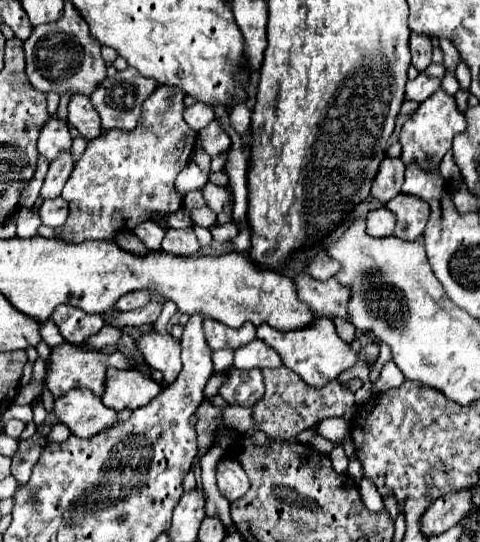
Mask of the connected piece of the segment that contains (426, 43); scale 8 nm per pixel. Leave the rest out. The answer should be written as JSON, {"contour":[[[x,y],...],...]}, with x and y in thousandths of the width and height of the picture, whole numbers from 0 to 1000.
{"contour":[[[854,63],[854,92],[858,92],[858,122],[871,133],[883,133],[900,114],[900,77],[888,63]]]}

